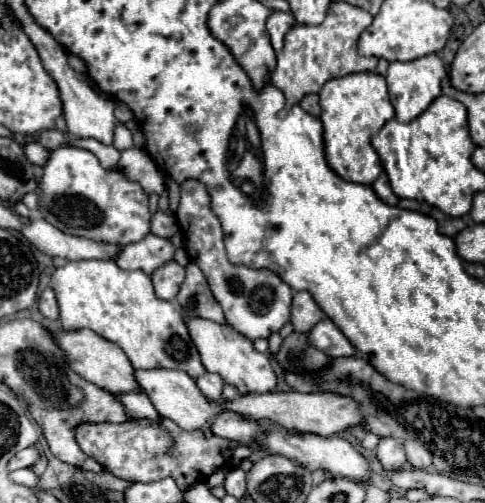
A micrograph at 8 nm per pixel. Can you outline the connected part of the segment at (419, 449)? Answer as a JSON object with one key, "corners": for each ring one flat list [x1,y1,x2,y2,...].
{"corners":[[404,441,404,449,406,449,408,463,414,469,430,469,432,467,432,453,418,441]]}

